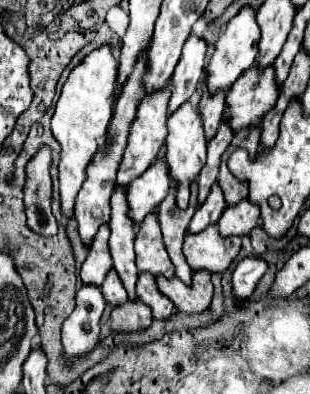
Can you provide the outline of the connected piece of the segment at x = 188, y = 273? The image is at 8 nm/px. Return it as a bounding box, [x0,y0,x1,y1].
[158,182,198,284]

